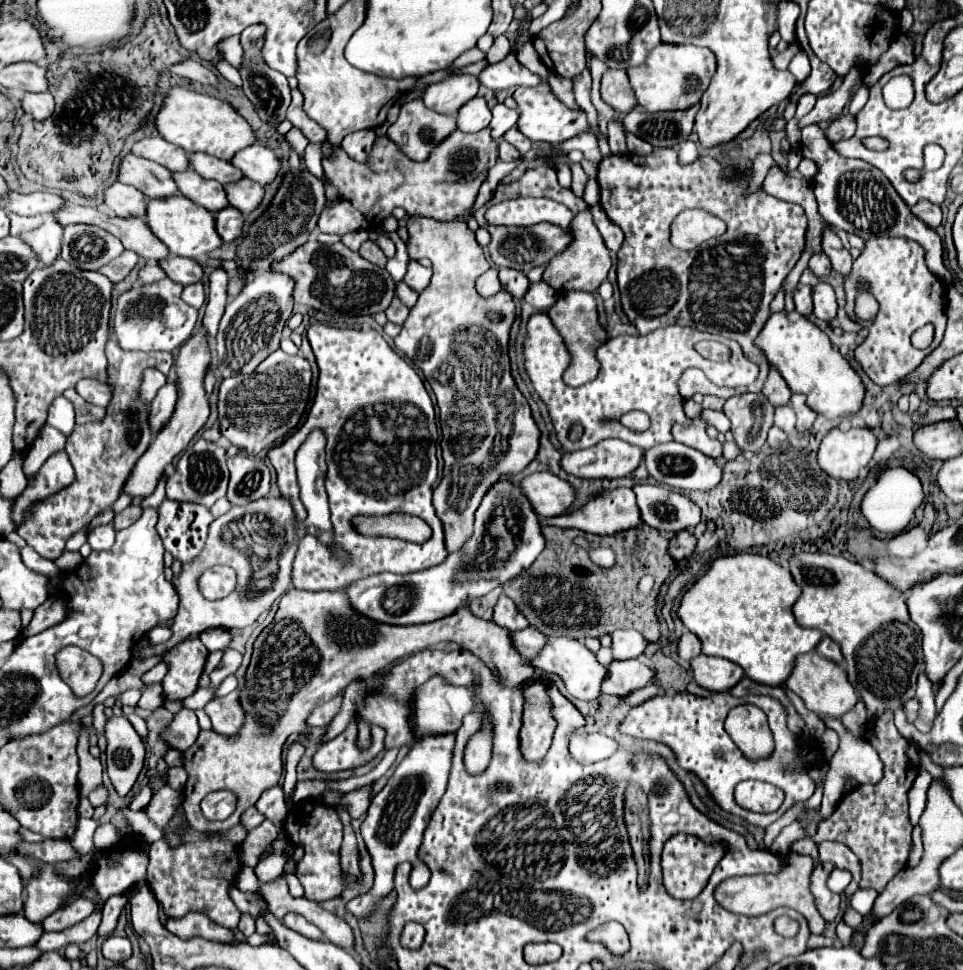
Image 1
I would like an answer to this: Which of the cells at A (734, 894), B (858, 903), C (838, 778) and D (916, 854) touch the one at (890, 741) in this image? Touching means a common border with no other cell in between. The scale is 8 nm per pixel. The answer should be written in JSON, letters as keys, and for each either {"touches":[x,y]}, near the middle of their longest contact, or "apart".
{"A":{"touches":[803,855]},"B":{"touches":[869,888]},"C":{"touches":[881,762]},"D":{"touches":[911,846]}}

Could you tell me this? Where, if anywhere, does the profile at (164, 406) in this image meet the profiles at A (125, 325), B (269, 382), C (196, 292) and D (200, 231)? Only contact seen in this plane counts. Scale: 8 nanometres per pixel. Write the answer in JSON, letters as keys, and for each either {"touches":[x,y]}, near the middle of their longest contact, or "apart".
{"A":"apart","B":"apart","C":"apart","D":"apart"}

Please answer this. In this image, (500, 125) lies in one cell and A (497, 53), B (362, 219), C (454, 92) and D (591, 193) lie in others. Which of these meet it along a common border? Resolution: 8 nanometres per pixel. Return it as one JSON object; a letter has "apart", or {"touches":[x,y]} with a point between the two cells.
{"A":"apart","B":{"touches":[492,134]},"C":"apart","D":"apart"}

